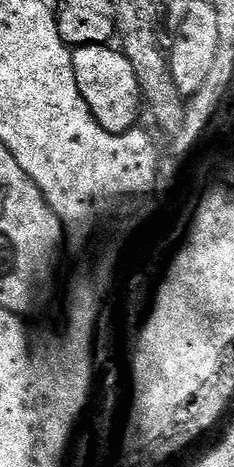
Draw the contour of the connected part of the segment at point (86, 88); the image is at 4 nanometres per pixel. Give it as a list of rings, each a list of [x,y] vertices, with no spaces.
[[[81,44],[72,52],[72,65],[82,94],[92,117],[108,133],[128,132],[139,121],[138,108],[142,106],[142,97],[134,66],[119,49],[108,44]]]

